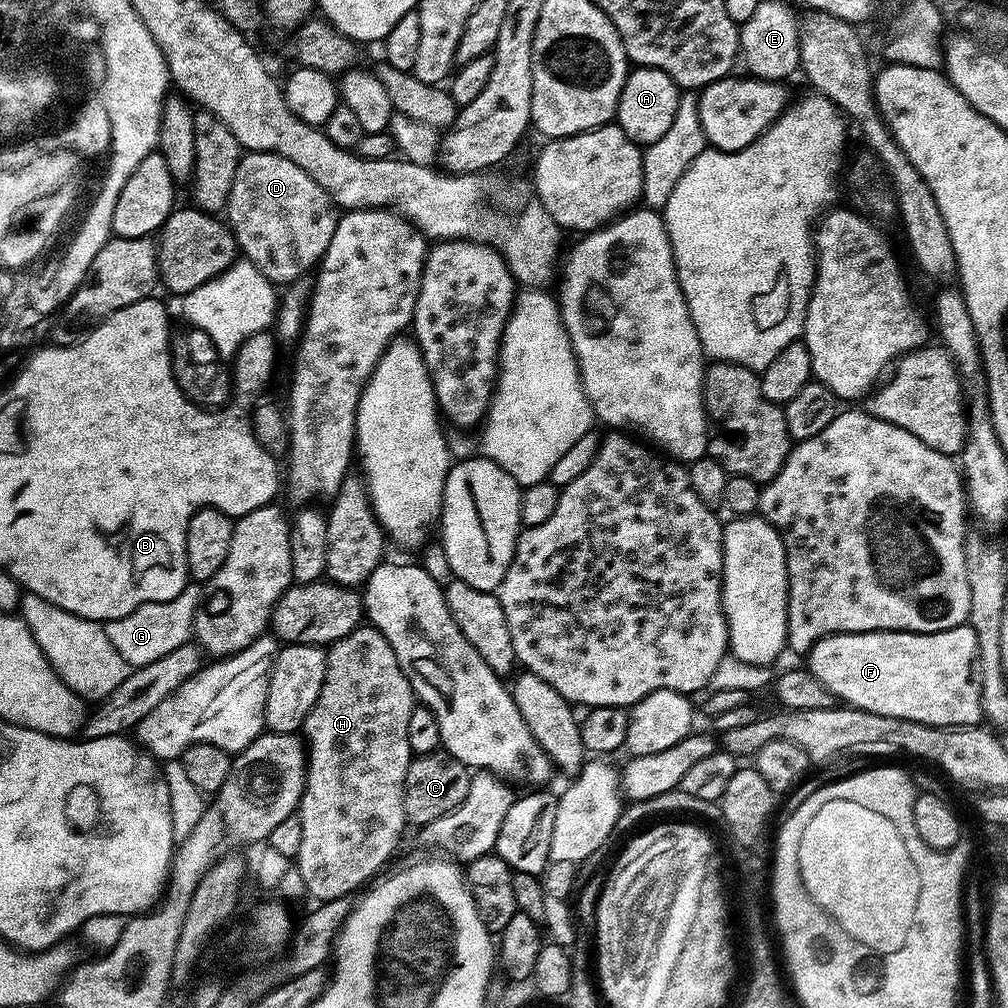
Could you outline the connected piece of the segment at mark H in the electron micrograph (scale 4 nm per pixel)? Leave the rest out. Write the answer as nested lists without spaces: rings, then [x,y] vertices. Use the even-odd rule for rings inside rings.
[[[359,626],[352,633],[346,634],[340,641],[334,641],[327,649],[327,654],[326,678],[322,682],[322,690],[318,690],[318,702],[314,702],[310,714],[306,714],[306,722],[302,729],[308,754],[308,773],[304,779],[304,793],[298,809],[298,815],[302,822],[302,846],[298,846],[298,854],[294,857],[295,871],[300,874],[307,895],[309,897],[312,895],[316,902],[343,900],[351,897],[350,894],[355,888],[361,887],[360,889],[363,889],[377,875],[375,872],[395,854],[396,847],[400,844],[400,835],[403,834],[404,828],[406,829],[404,779],[408,777],[408,767],[414,758],[408,737],[410,714],[414,707],[414,693],[408,681],[408,675],[402,670],[390,642],[386,642],[386,638],[382,638],[382,634],[377,628]]]

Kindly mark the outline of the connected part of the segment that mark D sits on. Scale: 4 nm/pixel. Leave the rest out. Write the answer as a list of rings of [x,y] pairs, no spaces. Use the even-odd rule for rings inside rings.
[[[245,151],[238,162],[238,170],[234,174],[234,186],[230,186],[230,198],[226,205],[226,223],[231,228],[239,251],[262,274],[271,280],[273,285],[287,286],[293,280],[299,280],[311,273],[324,259],[324,251],[330,246],[330,238],[334,238],[334,230],[338,219],[338,205],[290,158],[282,158],[273,152]]]

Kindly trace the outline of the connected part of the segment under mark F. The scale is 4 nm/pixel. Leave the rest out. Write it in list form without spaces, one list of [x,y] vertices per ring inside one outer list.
[[[965,622],[947,628],[941,632],[843,632],[833,636],[824,636],[806,654],[806,667],[809,672],[836,696],[837,701],[845,705],[861,708],[874,714],[886,714],[894,718],[906,718],[914,722],[932,724],[935,728],[970,728],[981,723],[984,711],[982,710],[982,690],[980,689],[980,663],[978,662],[978,638],[974,638],[972,625]]]

